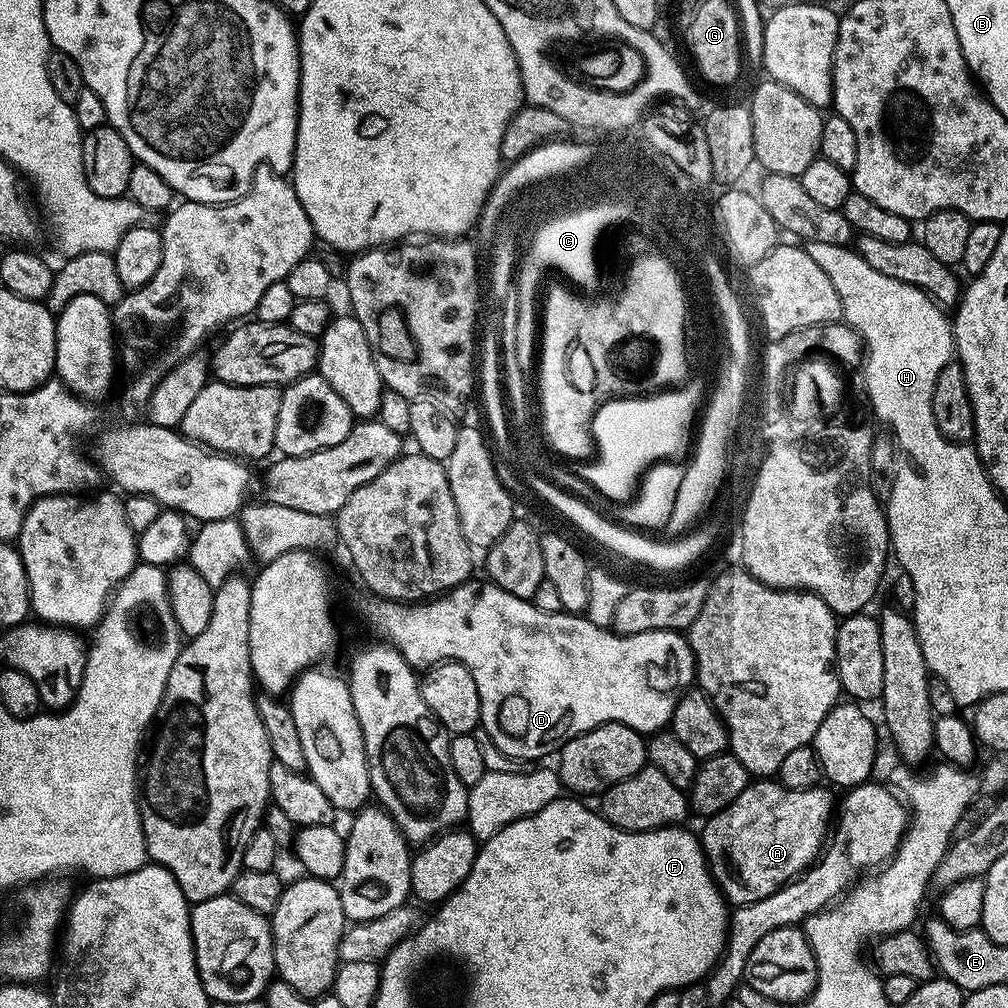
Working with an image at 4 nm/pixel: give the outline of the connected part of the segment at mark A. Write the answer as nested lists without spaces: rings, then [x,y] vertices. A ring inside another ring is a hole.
[[[760,778],[749,783],[723,812],[707,817],[702,831],[704,856],[729,905],[758,902],[774,894],[819,857],[834,820],[834,800],[832,804],[827,790],[824,786],[790,790],[775,779]]]

